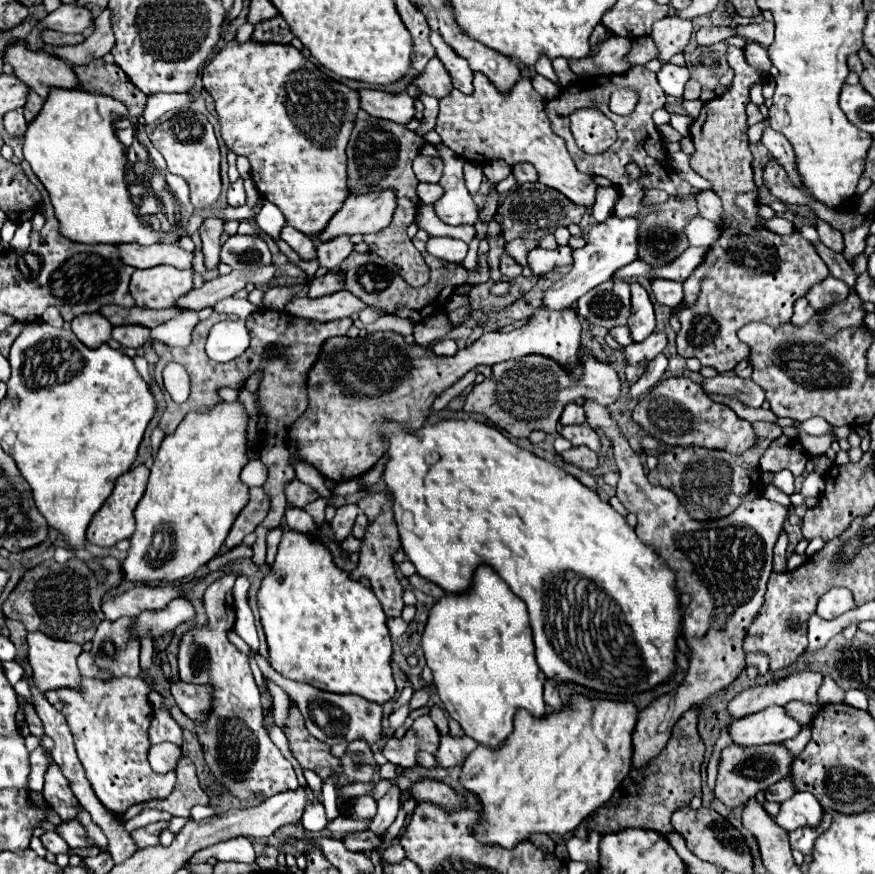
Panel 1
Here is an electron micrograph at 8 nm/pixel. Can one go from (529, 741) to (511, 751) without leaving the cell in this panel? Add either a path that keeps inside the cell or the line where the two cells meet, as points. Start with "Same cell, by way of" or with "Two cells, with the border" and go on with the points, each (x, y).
Same cell, by way of (519, 742)

